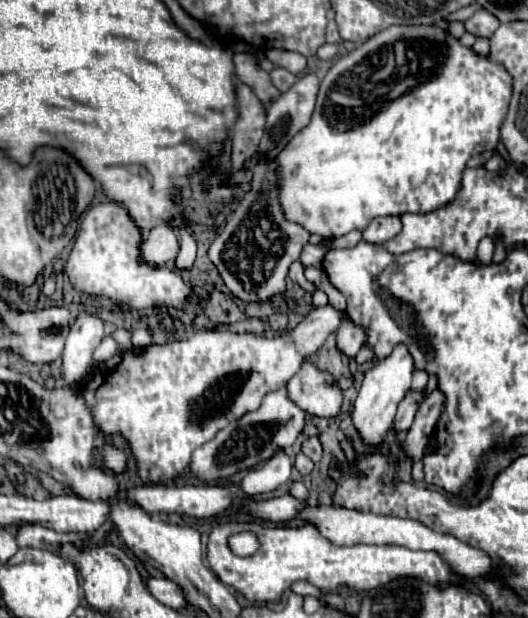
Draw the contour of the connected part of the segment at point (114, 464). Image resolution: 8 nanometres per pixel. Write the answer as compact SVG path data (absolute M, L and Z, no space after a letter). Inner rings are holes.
M103 445L101 447L101 455L103 455L103 465L115 473L125 471L125 453L121 449L115 449L111 445Z

